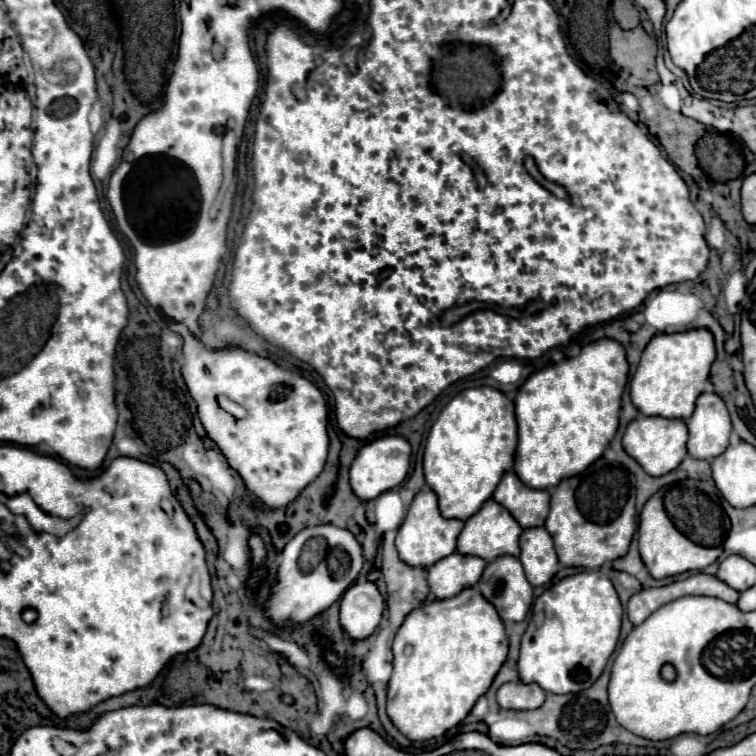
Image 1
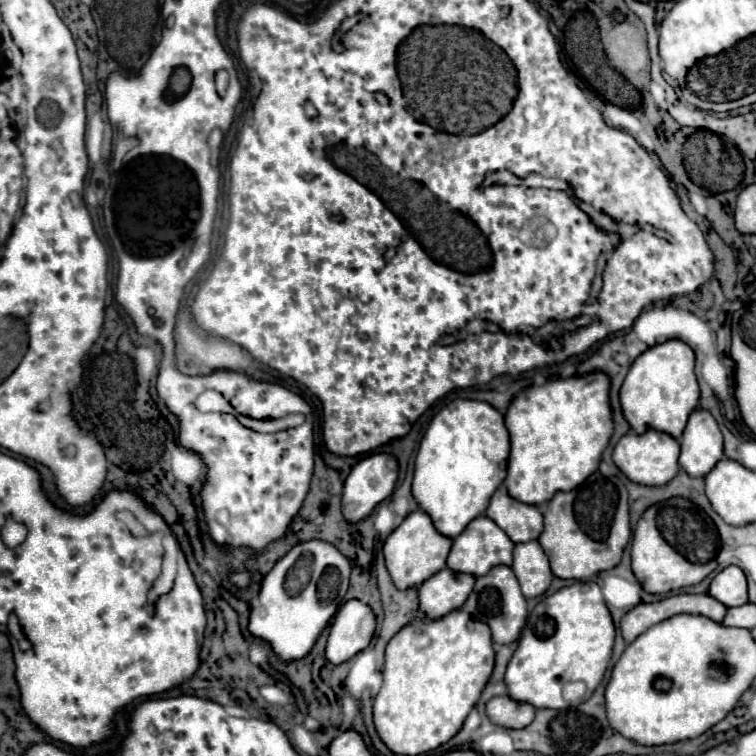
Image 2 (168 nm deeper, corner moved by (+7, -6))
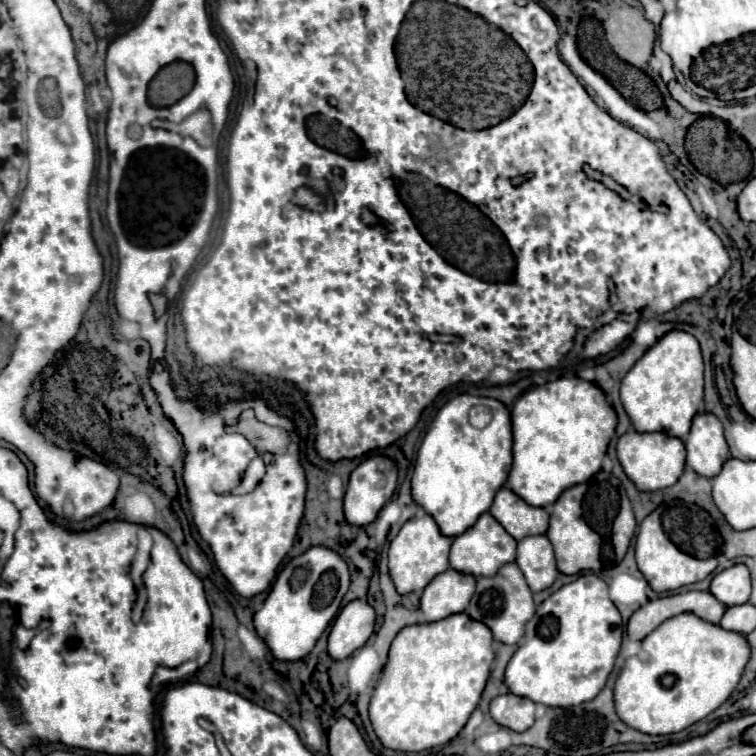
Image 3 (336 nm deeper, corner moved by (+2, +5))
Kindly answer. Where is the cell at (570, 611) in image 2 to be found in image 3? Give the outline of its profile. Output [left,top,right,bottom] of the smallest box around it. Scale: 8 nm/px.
[506,574,622,706]

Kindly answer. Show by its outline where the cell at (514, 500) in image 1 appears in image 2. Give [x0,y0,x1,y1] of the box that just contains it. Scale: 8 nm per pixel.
[487,487,543,543]

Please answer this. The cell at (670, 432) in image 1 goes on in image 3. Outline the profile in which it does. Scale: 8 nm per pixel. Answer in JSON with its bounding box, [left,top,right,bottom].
[618,430,684,492]

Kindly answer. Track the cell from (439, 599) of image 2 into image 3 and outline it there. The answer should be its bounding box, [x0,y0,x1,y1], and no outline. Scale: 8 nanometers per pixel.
[420,568,476,622]

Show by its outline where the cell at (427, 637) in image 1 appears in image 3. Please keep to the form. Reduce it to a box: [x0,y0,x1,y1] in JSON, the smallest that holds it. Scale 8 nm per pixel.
[370,612,494,752]

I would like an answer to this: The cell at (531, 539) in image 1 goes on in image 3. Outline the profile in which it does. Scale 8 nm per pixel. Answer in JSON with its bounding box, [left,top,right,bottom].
[518,536,558,592]

